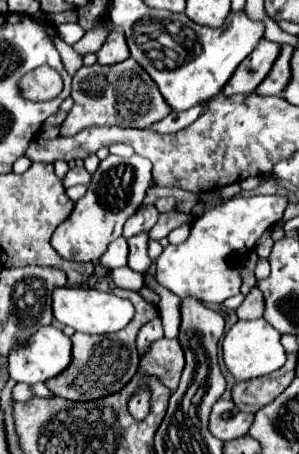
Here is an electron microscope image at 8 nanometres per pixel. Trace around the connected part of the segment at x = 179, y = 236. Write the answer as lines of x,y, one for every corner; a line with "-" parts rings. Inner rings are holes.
182,225
168,235
168,240
171,244
180,244
183,243
188,237
191,228
188,225

